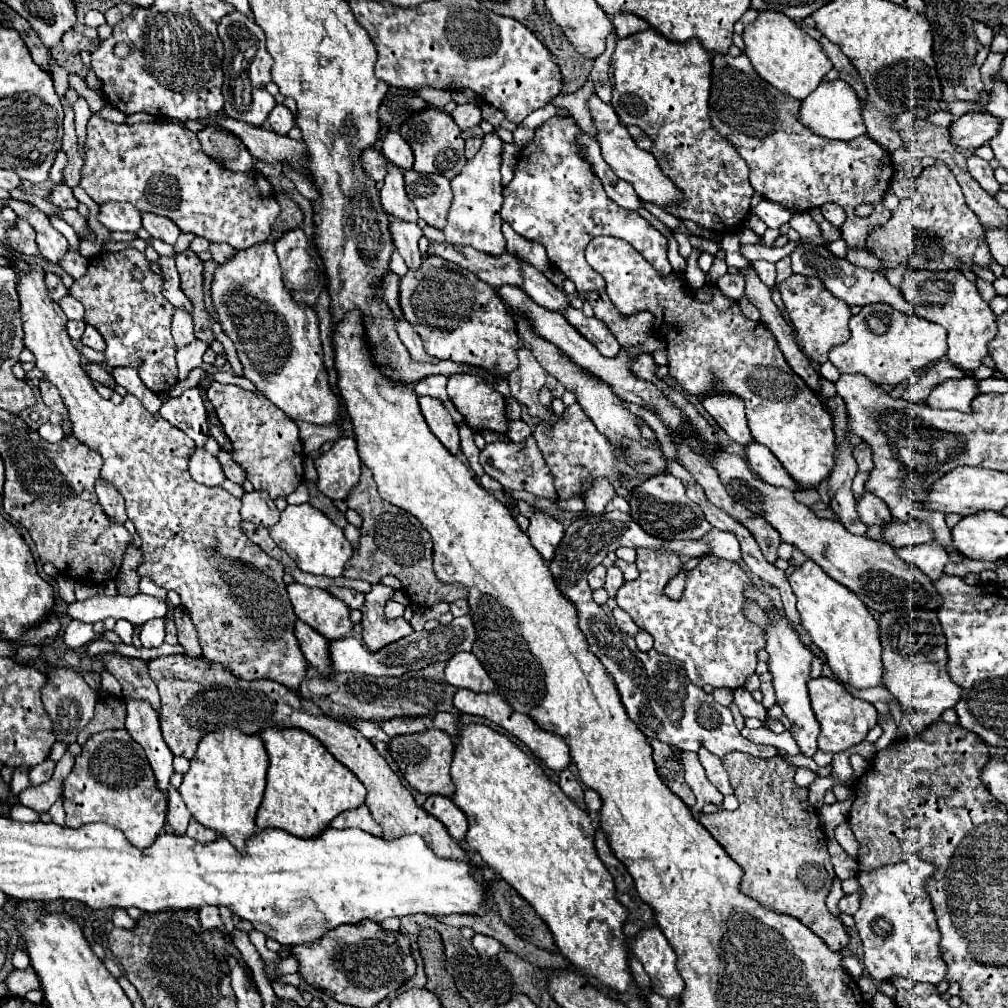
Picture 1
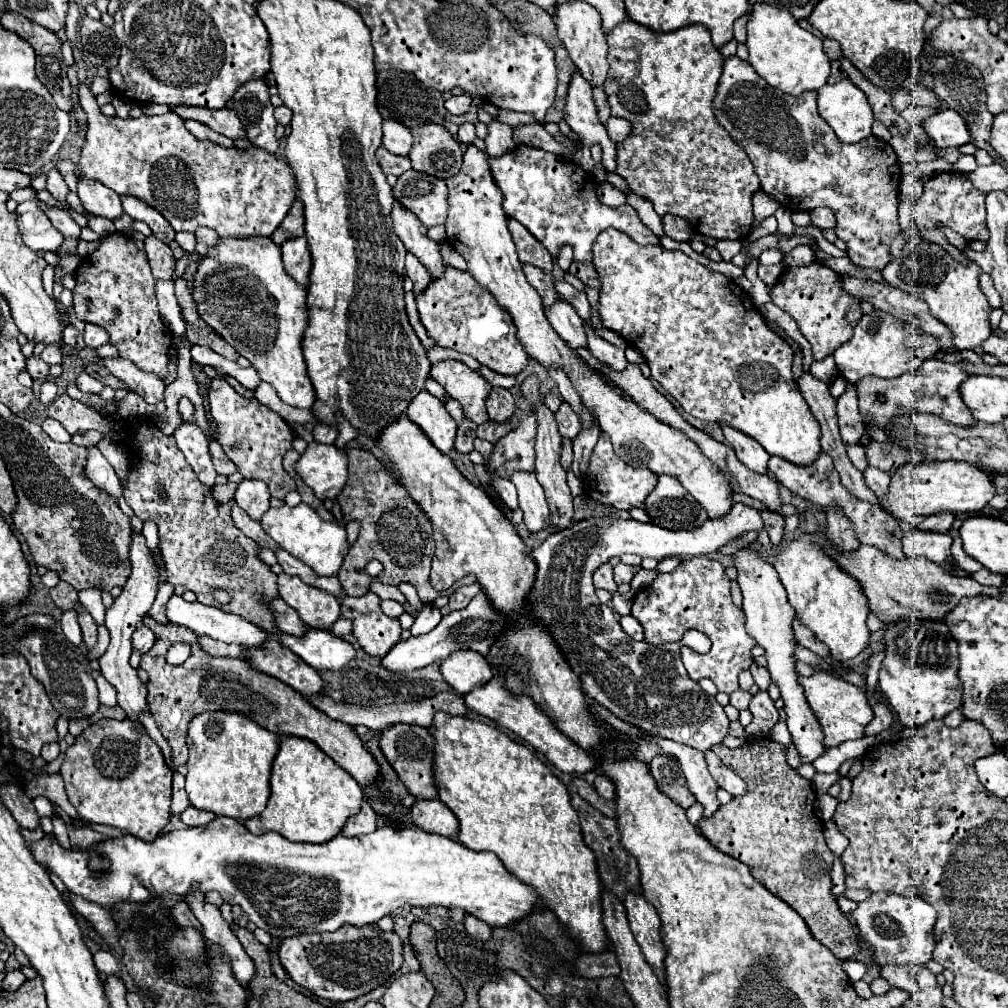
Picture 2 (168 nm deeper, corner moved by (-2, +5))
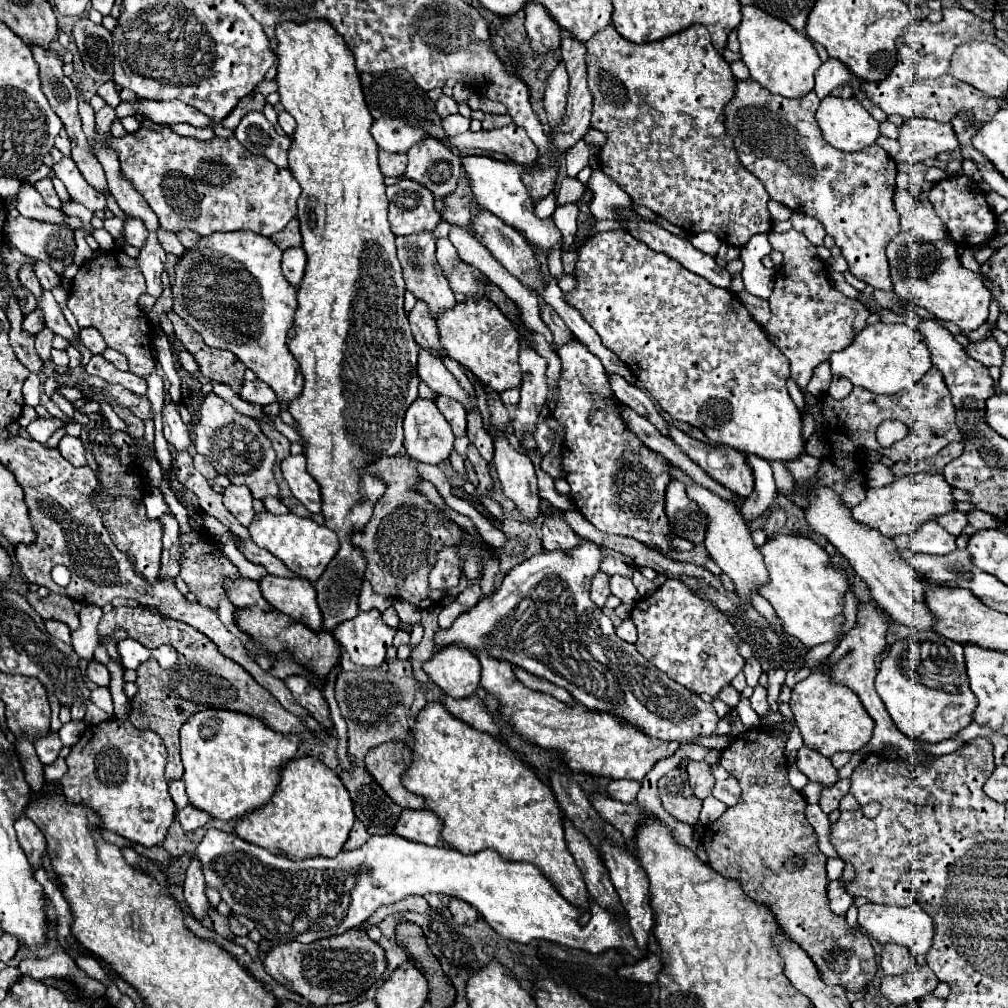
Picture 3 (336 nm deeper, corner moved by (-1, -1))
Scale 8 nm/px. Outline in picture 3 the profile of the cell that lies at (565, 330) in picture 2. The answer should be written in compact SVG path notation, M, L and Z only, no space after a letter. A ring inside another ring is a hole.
M577 340L569 342L557 350L561 358L561 376L557 382L557 406L551 410L551 418L555 418L565 428L565 440L561 446L561 460L563 460L563 478L571 486L571 498L577 510L589 520L597 530L607 534L631 536L641 544L659 550L659 552L675 552L671 546L671 528L665 514L665 488L669 484L669 466L667 460L649 450L639 436L627 426L627 420L621 416L621 404L615 398L605 368L585 346L579 346Z

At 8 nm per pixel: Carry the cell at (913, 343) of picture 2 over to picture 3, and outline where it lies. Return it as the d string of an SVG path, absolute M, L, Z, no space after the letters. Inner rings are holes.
M877 322L875 326L867 326L859 332L851 346L845 350L833 352L831 372L845 376L853 386L861 386L873 394L897 394L911 384L915 384L929 368L931 358L921 334L907 324L885 324Z

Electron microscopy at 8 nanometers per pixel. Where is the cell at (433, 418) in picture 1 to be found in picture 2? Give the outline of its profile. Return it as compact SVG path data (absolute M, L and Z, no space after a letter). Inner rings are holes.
M422 390L418 396L410 400L408 416L410 420L416 420L416 424L428 434L434 446L440 448L440 452L448 454L454 448L456 438L454 418L446 412L444 402L440 402L436 396Z

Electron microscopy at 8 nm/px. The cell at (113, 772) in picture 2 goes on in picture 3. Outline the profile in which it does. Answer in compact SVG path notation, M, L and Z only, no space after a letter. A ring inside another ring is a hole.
M113 720L87 726L81 740L71 748L71 754L67 756L69 770L59 780L59 784L63 786L63 792L69 802L93 808L101 816L105 828L125 836L131 842L149 848L165 840L165 834L171 822L175 820L175 804L167 792L167 780L163 776L165 764L167 764L167 748L159 734L151 730L137 730L129 720L125 722Z

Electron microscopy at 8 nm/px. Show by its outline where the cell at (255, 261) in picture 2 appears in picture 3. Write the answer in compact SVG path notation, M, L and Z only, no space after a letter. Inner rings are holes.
M213 232L211 236L203 236L191 250L185 250L185 254L179 258L179 262L175 264L175 280L171 284L171 292L173 292L173 312L183 318L201 338L207 346L211 348L221 348L221 350L229 350L233 352L249 370L253 370L257 374L257 378L261 382L265 382L267 386L271 386L271 390L277 394L277 398L281 402L289 402L293 398L299 396L301 388L303 388L303 378L301 378L301 372L299 372L299 366L297 366L297 360L291 358L289 354L289 348L287 348L287 332L293 324L293 314L295 314L295 308L297 308L297 290L285 280L285 276L281 274L281 250L275 246L275 242L271 242L271 238L265 238L261 234L253 234L253 232Z

